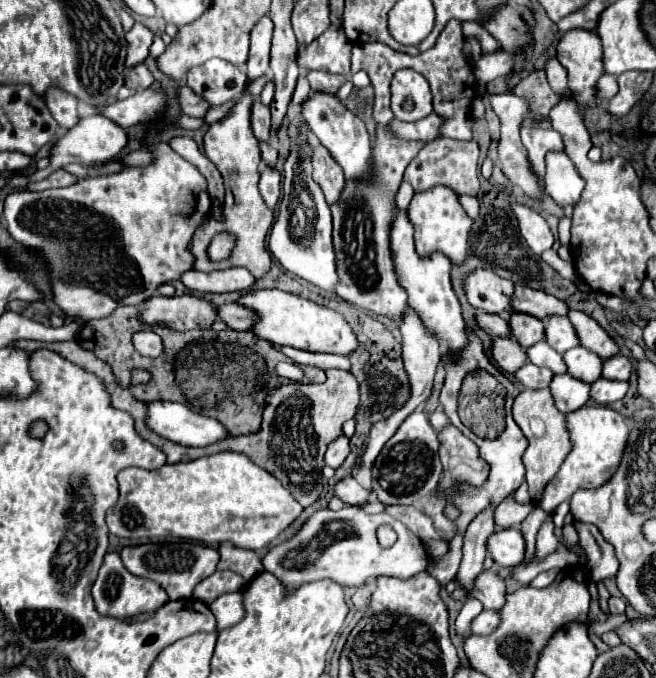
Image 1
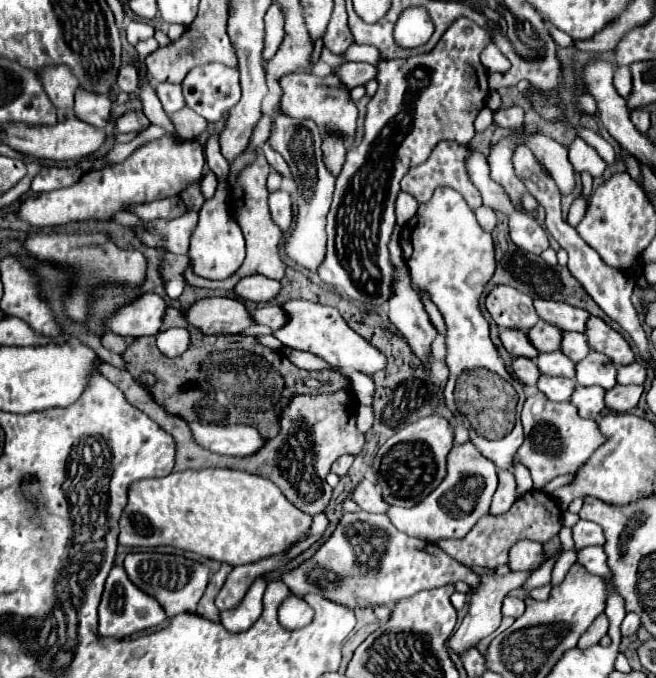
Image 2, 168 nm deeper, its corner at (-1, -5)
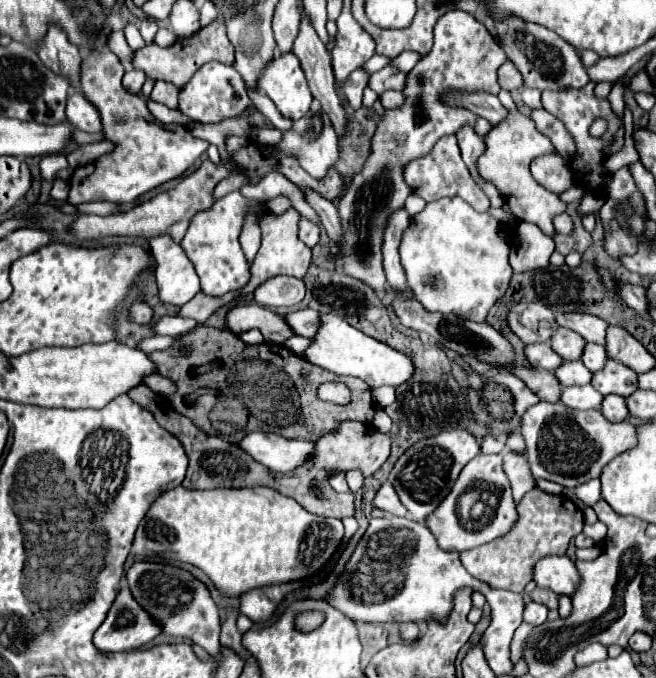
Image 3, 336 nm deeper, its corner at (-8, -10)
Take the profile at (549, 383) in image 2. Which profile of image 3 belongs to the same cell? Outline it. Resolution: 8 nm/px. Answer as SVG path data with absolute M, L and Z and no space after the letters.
M572 386L572 388L564 388L562 390L562 404L566 404L568 408L574 410L592 410L592 408L600 408L604 396L600 392L596 392L596 388L588 386Z

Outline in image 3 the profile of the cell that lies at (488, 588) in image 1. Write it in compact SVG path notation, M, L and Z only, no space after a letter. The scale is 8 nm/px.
M530 602L522 614L524 622L528 624L534 624L534 626L540 626L546 622L546 616L548 616L548 608L544 604L538 604L538 602Z

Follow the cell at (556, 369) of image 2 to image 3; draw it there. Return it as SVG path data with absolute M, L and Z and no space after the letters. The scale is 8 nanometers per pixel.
M582 360L578 362L564 362L556 370L556 378L562 386L584 386L592 382L592 372L584 366Z

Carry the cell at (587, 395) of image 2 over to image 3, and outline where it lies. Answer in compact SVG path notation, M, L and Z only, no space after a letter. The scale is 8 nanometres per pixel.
M610 394L604 398L602 402L602 412L610 422L624 422L628 418L628 406L626 406L626 398Z

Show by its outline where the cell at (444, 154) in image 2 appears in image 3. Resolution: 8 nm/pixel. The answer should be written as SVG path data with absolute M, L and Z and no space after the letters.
M442 136L436 146L432 146L432 152L428 152L428 156L416 158L412 162L408 162L404 166L404 180L410 186L410 190L414 194L418 194L420 198L424 198L426 202L434 202L440 200L444 196L458 196L462 200L466 200L476 212L488 212L490 208L490 200L484 194L484 190L472 180L462 156L460 156L460 148L456 144L456 136Z

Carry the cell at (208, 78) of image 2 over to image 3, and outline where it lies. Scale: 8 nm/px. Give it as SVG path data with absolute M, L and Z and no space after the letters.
M208 62L190 78L190 82L180 90L178 108L194 122L210 124L222 122L232 116L240 116L250 106L250 98L246 94L246 86L242 76L236 72L234 66L226 66L220 62Z

